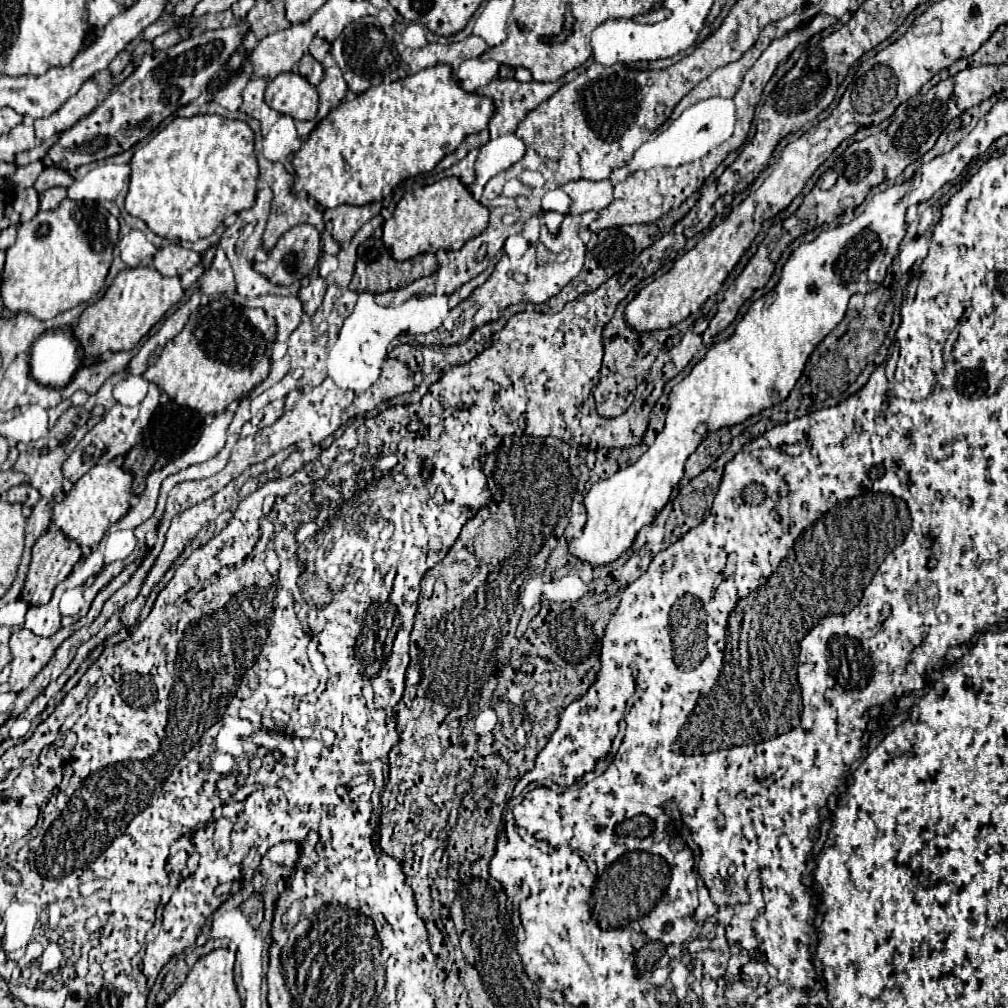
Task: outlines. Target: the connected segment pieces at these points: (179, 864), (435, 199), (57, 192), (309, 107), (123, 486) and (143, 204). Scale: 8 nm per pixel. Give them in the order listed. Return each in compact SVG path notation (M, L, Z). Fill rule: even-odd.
M180 850L176 855L170 858L169 863L171 864L173 874L176 877L180 877L180 872L185 867L187 858L188 855L184 850Z
M451 176L405 194L383 226L383 242L395 260L409 260L425 252L435 254L441 248L459 250L467 240L479 236L487 224L489 210L471 196L457 176Z
M49 188L39 194L39 210L55 210L61 200L67 198L65 188Z
M283 72L267 84L265 102L279 114L287 114L295 120L313 120L319 96L315 86L297 72Z
M107 462L107 464L97 464L93 466L85 476L81 476L71 492L65 496L63 502L55 506L53 520L55 524L65 532L67 538L75 540L79 546L89 546L91 550L97 548L101 538L105 536L107 528L121 520L127 510L129 510L129 500L131 500L131 474L123 470L117 462Z
M197 114L191 118L175 118L173 122L169 122L153 140L149 140L147 144L139 146L131 158L131 186L129 186L129 194L125 198L125 210L143 220L157 236L163 238L171 238L171 240L201 240L205 236L211 236L215 232L215 228L223 222L225 216L229 214L237 214L241 210L249 210L255 204L255 196L257 196L257 176L259 176L259 168L257 168L257 158L255 158L255 150L253 150L253 130L249 128L247 122L241 120L229 120L225 116L219 114Z

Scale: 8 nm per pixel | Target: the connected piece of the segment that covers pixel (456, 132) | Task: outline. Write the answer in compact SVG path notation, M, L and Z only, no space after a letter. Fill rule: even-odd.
M437 64L395 82L371 86L363 94L357 94L353 100L345 100L343 104L339 104L339 108L331 110L303 142L299 152L295 152L295 192L305 192L307 196L315 198L323 208L335 208L339 204L363 206L379 202L399 182L421 172L431 172L435 164L447 154L455 152L469 134L481 132L491 120L493 112L493 98L477 96L463 90L453 74L451 64Z

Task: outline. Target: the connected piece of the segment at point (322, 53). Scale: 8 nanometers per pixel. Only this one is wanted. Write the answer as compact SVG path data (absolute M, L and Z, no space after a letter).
M313 38L311 46L309 46L309 54L311 54L311 56L317 60L317 62L321 62L321 60L327 56L329 48L331 48L331 44L329 44L327 40L321 40L321 38Z

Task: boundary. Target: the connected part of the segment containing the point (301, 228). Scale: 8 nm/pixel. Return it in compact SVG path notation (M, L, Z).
M297 224L293 226L289 232L285 232L279 242L267 252L269 258L265 262L255 262L255 270L263 276L267 276L271 282L275 284L283 284L283 286L291 286L293 282L299 282L301 278L305 278L317 264L319 256L321 256L321 236L317 232L315 226L311 224Z

